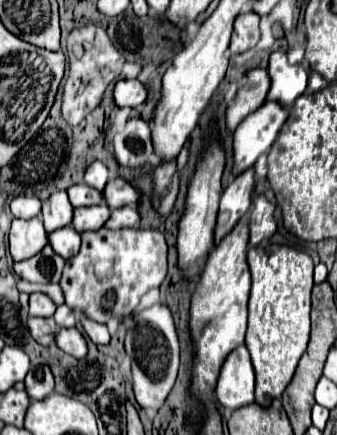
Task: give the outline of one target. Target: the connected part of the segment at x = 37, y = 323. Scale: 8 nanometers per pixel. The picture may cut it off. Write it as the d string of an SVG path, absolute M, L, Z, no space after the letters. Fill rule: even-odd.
M29 318L27 320L27 328L31 332L31 338L37 340L39 344L43 344L43 346L53 344L55 328L57 328L53 318Z

